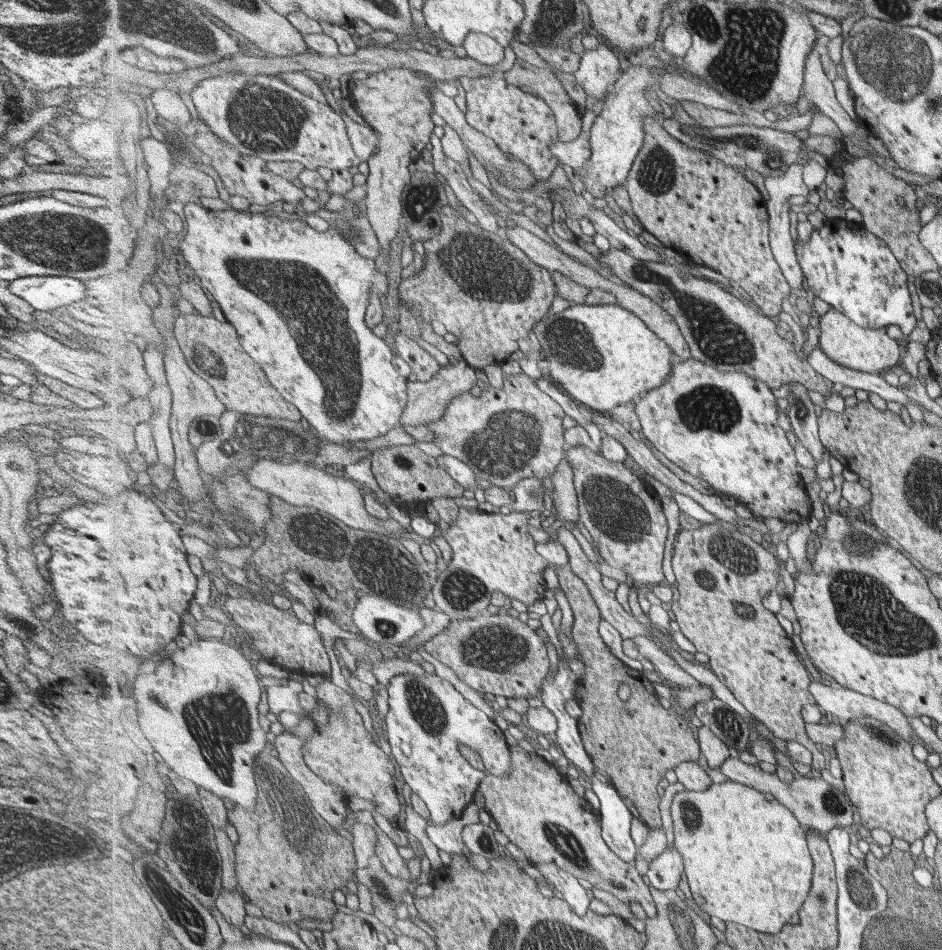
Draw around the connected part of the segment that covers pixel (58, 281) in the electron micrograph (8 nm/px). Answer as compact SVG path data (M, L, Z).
M24 276L8 281L8 291L30 304L33 310L52 311L80 298L79 282L65 276Z

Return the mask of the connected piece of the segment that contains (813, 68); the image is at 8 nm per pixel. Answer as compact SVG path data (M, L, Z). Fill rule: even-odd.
M814 47L808 56L803 90L805 92L799 102L801 110L809 112L814 104L817 106L817 111L830 116L839 125L842 134L846 134L847 137L850 134L854 134L855 137L862 134L861 128L856 125L855 120L847 114L847 110L837 100L833 82L829 80L825 72L819 47Z

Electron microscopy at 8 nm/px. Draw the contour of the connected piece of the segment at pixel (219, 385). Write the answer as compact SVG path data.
M209 318L207 320L207 326L203 330L203 344L207 344L221 360L225 360L225 368L227 368L227 378L225 380L213 380L211 384L215 386L217 390L217 396L221 398L221 402L229 408L229 410L237 410L237 412L243 412L243 414L253 414L253 416L247 416L247 418L273 418L279 420L288 420L299 423L302 414L295 404L287 402L279 392L277 388L273 388L273 384L269 382L265 370L261 368L261 364L253 362L253 358L243 350L241 342L239 342L239 336L237 336L237 330L231 322L217 322L215 318Z

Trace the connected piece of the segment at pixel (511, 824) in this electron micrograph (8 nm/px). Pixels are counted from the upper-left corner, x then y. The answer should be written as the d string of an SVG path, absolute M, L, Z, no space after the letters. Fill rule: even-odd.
M517 752L512 757L512 770L506 776L486 777L479 788L484 795L484 810L500 824L501 831L509 842L514 842L533 864L558 864L572 872L586 890L595 888L606 891L625 904L638 902L647 917L655 918L657 904L653 900L654 896L651 896L653 892L649 892L649 883L641 878L635 862L621 860L606 844L602 836L599 812L583 796L579 796L560 769L553 768L554 765L544 757L517 756Z

